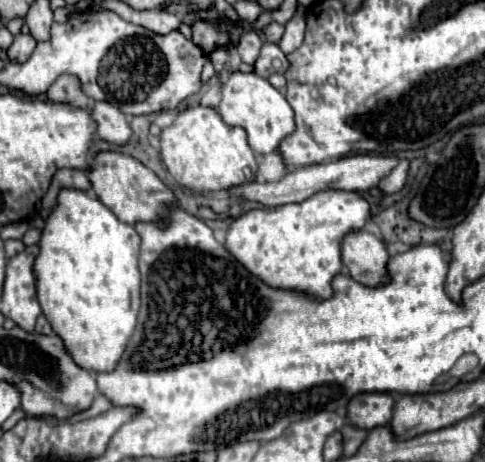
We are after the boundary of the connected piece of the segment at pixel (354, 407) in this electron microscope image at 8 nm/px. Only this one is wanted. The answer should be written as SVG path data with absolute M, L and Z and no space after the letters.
M358 393L348 403L348 423L372 431L390 423L394 399L388 393Z

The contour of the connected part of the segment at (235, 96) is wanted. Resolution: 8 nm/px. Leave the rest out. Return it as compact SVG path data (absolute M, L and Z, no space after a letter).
M232 73L224 83L218 113L230 127L242 127L248 133L248 145L254 153L270 153L278 143L294 131L294 111L284 95L274 89L266 79L254 73Z

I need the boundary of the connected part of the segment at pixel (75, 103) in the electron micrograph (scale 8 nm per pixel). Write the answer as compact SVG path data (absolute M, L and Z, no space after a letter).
M62 75L56 79L46 91L48 101L52 103L72 103L72 107L90 107L90 97L86 97L80 89L80 83L72 75Z

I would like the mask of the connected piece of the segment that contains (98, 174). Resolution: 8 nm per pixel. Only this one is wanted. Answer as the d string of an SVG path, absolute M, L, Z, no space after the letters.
M100 151L94 155L94 163L88 167L88 179L92 183L98 199L124 223L138 221L158 221L166 215L166 205L174 205L172 191L138 159L118 153L118 151Z

